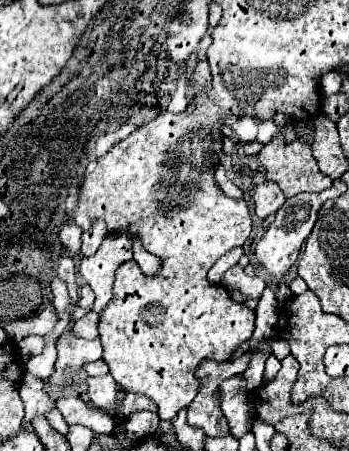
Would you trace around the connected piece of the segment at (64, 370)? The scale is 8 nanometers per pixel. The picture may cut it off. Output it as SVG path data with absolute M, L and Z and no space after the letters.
M72 323L68 327L68 331L62 333L62 337L56 343L56 347L58 347L56 371L46 381L46 391L48 391L50 385L52 387L68 385L70 381L74 381L74 379L78 379L82 375L84 363L102 359L102 343L100 343L100 339L94 339L94 341L78 339L72 333Z

